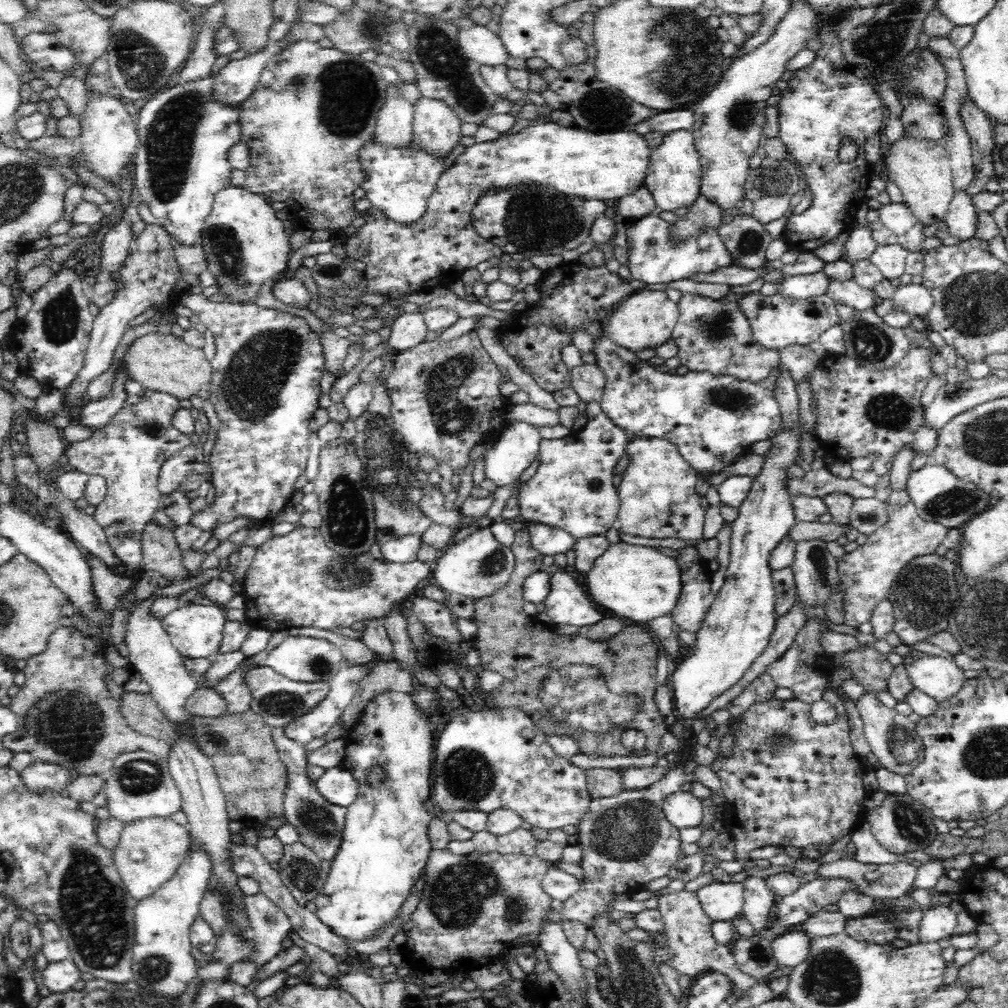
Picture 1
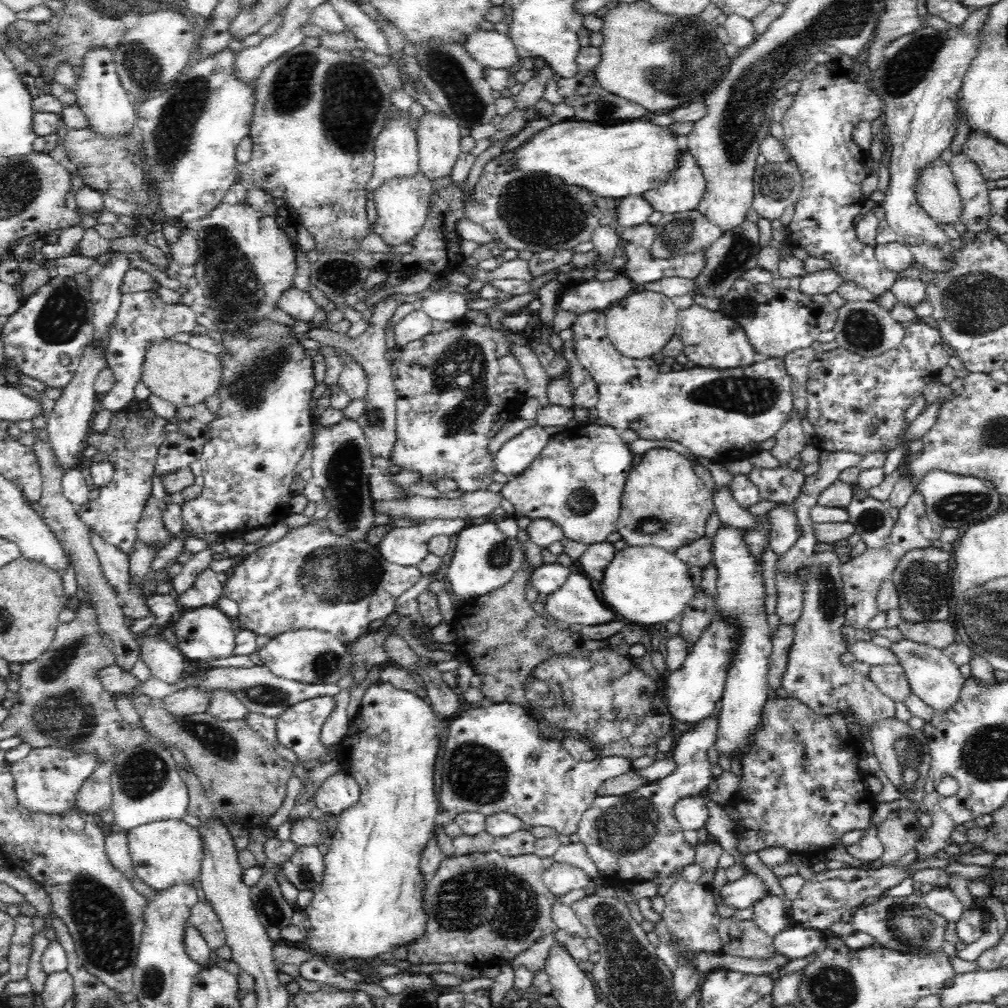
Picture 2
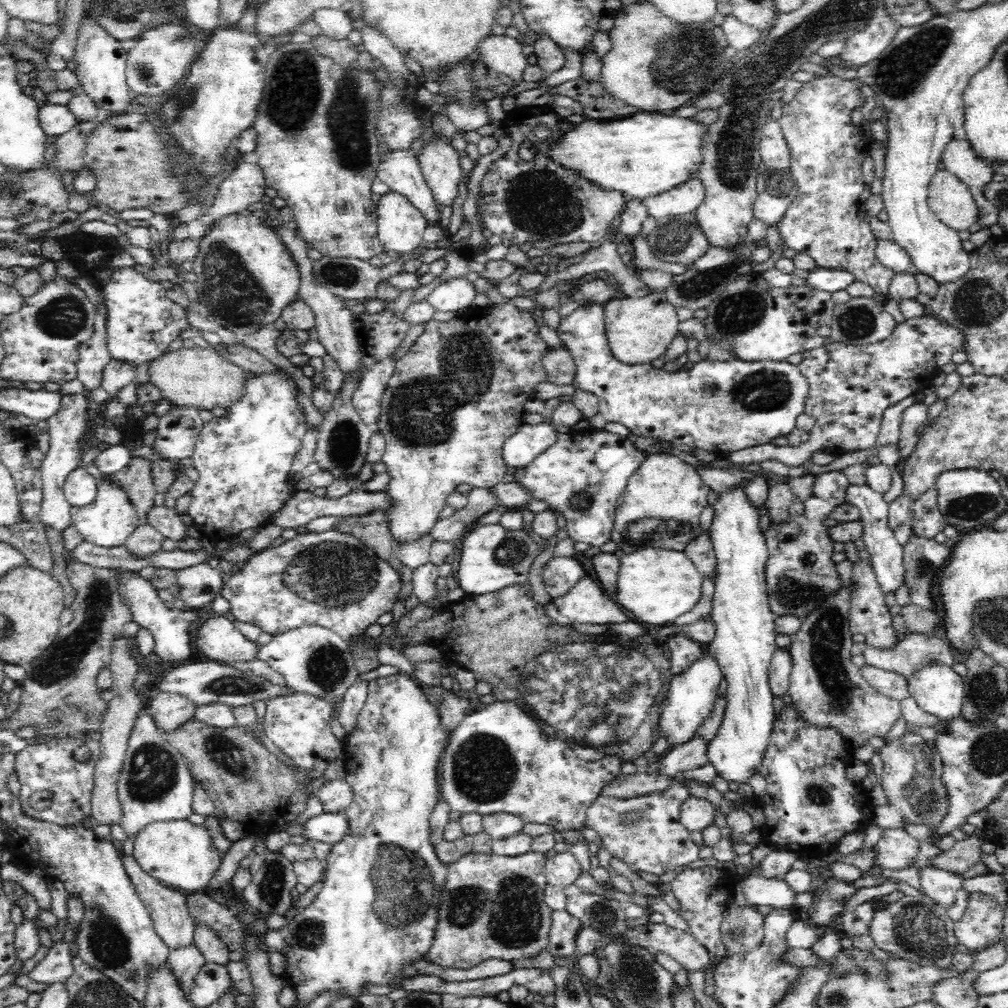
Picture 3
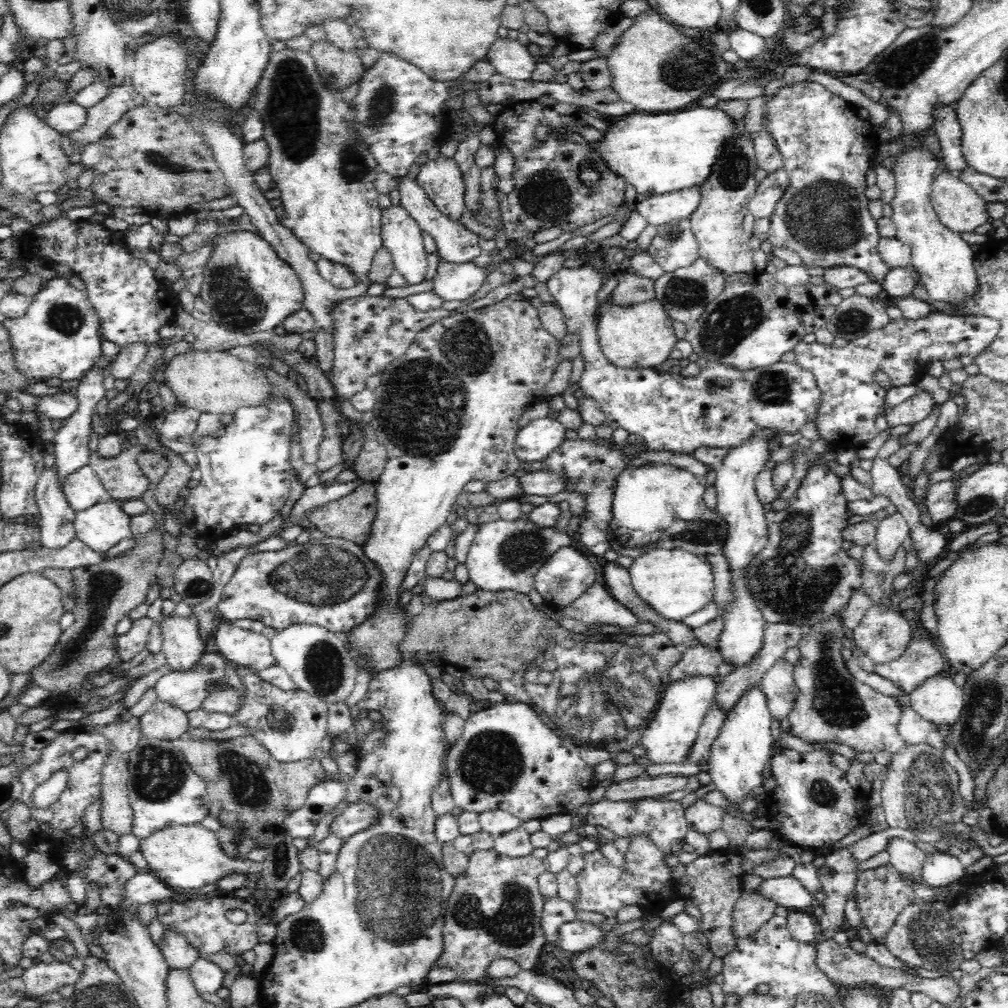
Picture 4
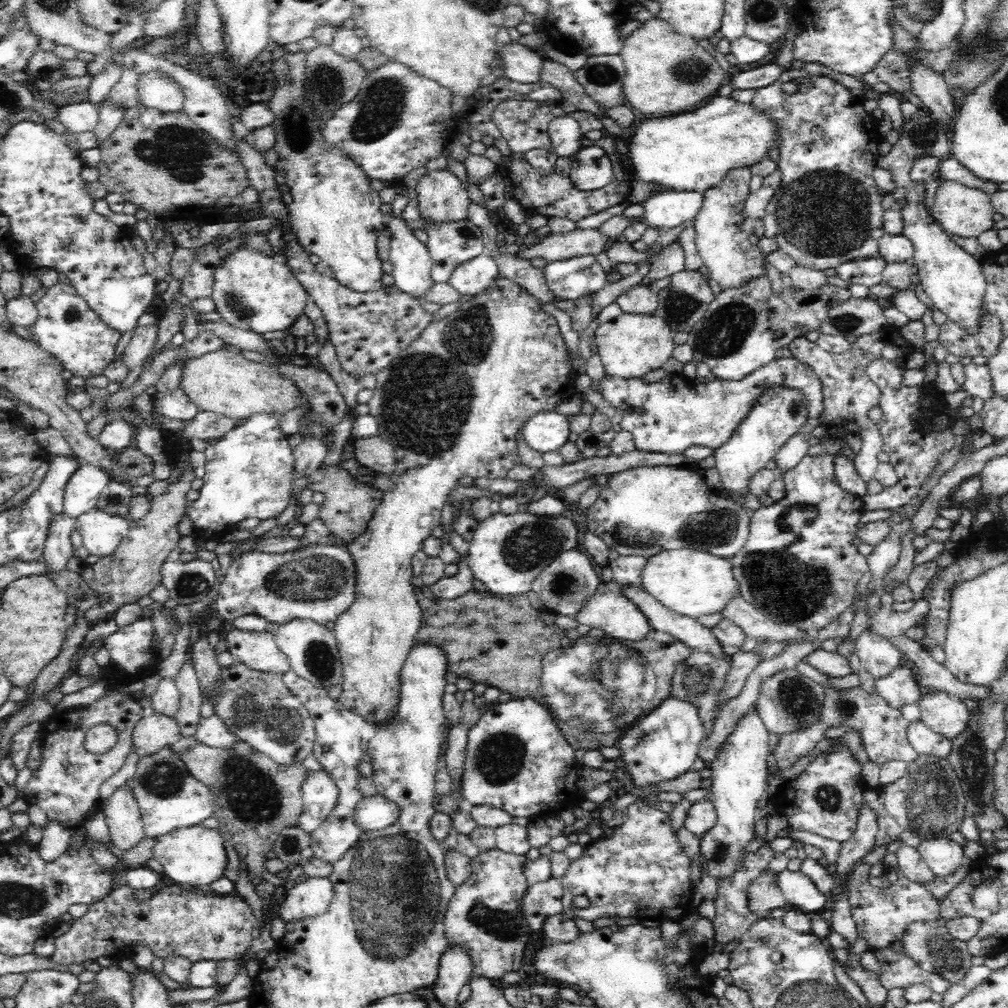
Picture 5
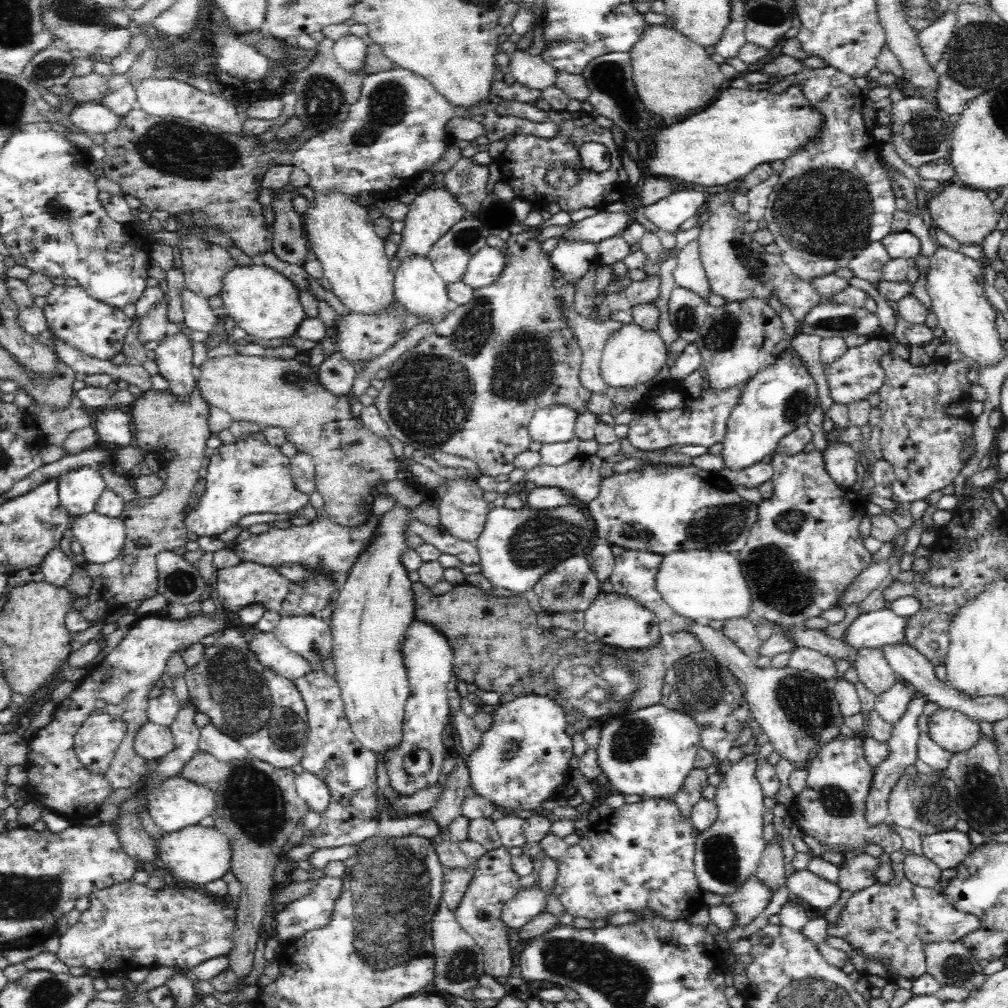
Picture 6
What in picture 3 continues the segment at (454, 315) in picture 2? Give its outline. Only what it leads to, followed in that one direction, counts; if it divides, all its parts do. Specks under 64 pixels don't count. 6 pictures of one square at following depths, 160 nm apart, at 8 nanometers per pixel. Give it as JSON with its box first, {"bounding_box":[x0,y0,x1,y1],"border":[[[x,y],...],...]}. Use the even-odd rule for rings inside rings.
{"bounding_box":[425,277,477,312],"border":[[[456,277],[441,282],[425,298],[436,311],[453,312],[469,311],[477,295],[474,284],[466,277]]]}

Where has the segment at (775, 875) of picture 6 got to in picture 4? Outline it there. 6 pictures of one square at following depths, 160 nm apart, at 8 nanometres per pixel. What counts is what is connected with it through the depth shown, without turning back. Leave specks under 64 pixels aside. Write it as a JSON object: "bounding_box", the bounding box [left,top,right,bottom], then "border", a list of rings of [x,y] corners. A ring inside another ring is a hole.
{"bounding_box":[732,889,776,940],"border":[[[756,889],[743,890],[732,914],[733,934],[737,940],[751,937],[760,930],[773,917],[776,907],[776,902],[762,896]]]}

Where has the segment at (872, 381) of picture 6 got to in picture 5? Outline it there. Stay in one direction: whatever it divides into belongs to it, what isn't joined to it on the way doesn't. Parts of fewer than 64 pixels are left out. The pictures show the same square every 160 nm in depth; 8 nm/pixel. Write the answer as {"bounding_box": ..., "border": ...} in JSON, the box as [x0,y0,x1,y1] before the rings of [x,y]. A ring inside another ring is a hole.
{"bounding_box":[788,330,914,482],"border":[[[890,330],[890,332],[880,332],[878,336],[876,336],[876,331],[874,331],[874,334],[857,336],[856,342],[851,344],[849,350],[842,352],[842,354],[833,354],[823,350],[822,348],[818,348],[817,342],[810,342],[810,340],[806,340],[804,337],[796,338],[788,348],[792,352],[792,357],[796,358],[803,364],[812,367],[816,377],[818,377],[822,382],[824,392],[822,422],[824,422],[824,426],[826,426],[826,428],[827,426],[836,426],[836,428],[842,427],[840,424],[858,424],[858,426],[860,426],[860,434],[864,436],[864,438],[861,438],[862,449],[853,457],[855,468],[863,478],[863,481],[870,482],[872,478],[875,478],[876,470],[881,464],[878,462],[877,456],[882,451],[883,440],[879,431],[879,426],[868,418],[868,410],[879,403],[881,391],[876,384],[869,380],[866,369],[870,364],[872,364],[872,362],[879,359],[888,360],[889,362],[893,362],[893,365],[896,365],[894,360],[898,360],[898,362],[900,362],[900,356],[902,356],[904,352],[910,352],[910,350],[913,350],[914,352],[914,348],[912,348],[911,344],[908,343],[907,340],[904,340],[902,335],[892,332],[892,330]]]}

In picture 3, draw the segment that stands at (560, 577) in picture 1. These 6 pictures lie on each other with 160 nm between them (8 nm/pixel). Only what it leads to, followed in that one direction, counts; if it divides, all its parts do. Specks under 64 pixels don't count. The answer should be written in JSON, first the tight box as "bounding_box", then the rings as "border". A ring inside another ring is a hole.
{"bounding_box":[552,576,628,625],"border":[[[584,576],[572,587],[566,595],[561,595],[559,598],[552,600],[560,614],[566,616],[570,622],[599,625],[615,625],[628,622],[628,615],[624,614],[624,610],[620,609],[620,605],[612,602],[608,594],[603,591],[598,580],[594,581],[594,579]]]}

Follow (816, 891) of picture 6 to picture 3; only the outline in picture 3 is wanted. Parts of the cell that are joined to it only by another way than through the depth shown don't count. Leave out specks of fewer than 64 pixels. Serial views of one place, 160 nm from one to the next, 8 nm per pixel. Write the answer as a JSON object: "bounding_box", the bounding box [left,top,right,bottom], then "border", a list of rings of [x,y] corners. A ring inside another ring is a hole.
{"bounding_box":[737,873,796,907],"border":[[[753,873],[742,877],[737,887],[742,887],[748,905],[796,907],[796,893],[782,878],[762,878]]]}

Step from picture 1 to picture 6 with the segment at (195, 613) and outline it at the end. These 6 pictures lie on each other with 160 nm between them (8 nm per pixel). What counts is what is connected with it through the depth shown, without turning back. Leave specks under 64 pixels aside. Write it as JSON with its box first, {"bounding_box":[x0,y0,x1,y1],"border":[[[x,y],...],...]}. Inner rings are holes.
{"bounding_box":[249,631,311,681],"border":[[[273,631],[254,634],[250,640],[249,652],[261,665],[291,681],[302,678],[311,671],[308,660],[288,650]]]}

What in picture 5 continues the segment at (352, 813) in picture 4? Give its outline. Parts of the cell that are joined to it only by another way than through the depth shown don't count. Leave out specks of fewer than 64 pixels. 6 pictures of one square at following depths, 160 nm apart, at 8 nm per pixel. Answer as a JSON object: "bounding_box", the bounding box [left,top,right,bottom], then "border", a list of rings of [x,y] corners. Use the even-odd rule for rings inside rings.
{"bounding_box":[355,794,400,833],"border":[[[380,794],[360,800],[355,813],[355,824],[365,833],[383,830],[396,822],[400,810]]]}

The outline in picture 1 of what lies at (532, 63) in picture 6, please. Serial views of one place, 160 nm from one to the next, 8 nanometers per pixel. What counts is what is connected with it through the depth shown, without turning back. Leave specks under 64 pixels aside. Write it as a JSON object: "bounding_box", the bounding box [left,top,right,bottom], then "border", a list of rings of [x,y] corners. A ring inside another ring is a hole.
{"bounding_box":[458,25,508,66],"border":[[[474,25],[468,29],[459,29],[458,44],[464,56],[475,64],[500,66],[508,60],[508,51],[498,33],[490,31],[486,25]]]}

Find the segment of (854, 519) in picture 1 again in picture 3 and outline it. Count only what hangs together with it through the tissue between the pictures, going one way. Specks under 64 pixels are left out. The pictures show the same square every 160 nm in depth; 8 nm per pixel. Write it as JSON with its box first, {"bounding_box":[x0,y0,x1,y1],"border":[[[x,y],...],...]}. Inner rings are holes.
{"bounding_box":[845,484,904,595],"border":[[[849,484],[845,497],[849,503],[860,509],[860,522],[864,527],[861,539],[871,555],[873,571],[880,583],[880,588],[885,595],[896,592],[896,589],[904,582],[903,548],[894,537],[894,530],[888,524],[889,504],[884,501],[883,495],[872,490],[867,484],[862,484],[862,486]]]}

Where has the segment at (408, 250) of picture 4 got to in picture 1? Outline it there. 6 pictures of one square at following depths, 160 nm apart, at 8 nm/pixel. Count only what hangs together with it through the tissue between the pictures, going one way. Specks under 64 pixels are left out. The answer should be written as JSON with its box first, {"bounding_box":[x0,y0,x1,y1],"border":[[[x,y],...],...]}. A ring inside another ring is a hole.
{"bounding_box":[357,140,445,223],"border":[[[374,140],[366,142],[357,156],[366,176],[360,187],[365,190],[365,198],[373,206],[379,208],[386,218],[396,222],[414,223],[422,218],[428,198],[436,188],[436,180],[443,173],[445,158],[428,154],[415,144],[394,147],[384,146],[382,142]]]}

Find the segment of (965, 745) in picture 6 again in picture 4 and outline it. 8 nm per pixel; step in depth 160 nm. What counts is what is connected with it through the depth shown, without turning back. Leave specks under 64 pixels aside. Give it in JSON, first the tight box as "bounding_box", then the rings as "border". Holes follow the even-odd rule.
{"bounding_box":[909,673,965,726],"border":[[[952,673],[928,678],[909,694],[913,709],[937,726],[952,726],[960,718],[965,707],[963,696],[963,689],[952,681]]]}

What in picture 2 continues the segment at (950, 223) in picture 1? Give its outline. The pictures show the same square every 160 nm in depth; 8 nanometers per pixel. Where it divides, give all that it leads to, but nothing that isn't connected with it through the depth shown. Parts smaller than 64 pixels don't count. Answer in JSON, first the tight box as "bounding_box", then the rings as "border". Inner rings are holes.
{"bounding_box":[949,154,991,232],"border":[[[955,154],[949,166],[953,172],[958,193],[962,197],[962,216],[960,224],[964,224],[970,232],[987,231],[991,211],[986,178],[982,175],[978,163],[970,160],[966,154]]]}

